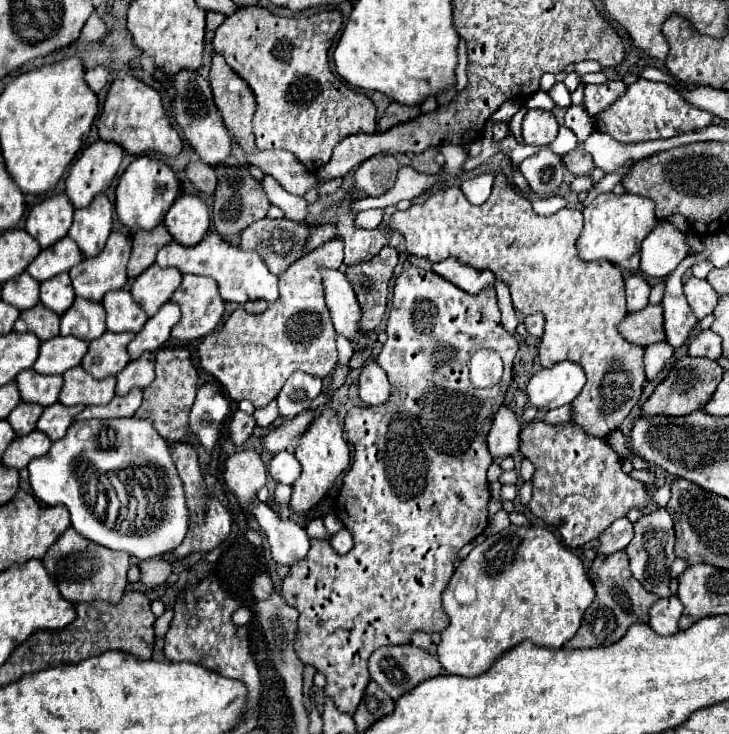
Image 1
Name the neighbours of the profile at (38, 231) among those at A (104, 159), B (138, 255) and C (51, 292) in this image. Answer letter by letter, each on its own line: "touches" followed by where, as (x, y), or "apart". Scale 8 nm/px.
A: touches (69, 200)
B: apart
C: apart

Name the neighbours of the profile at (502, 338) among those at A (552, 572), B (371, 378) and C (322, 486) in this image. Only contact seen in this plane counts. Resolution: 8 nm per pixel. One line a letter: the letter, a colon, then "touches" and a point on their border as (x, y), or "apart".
A: touches (441, 597)
B: touches (388, 381)
C: touches (344, 433)

